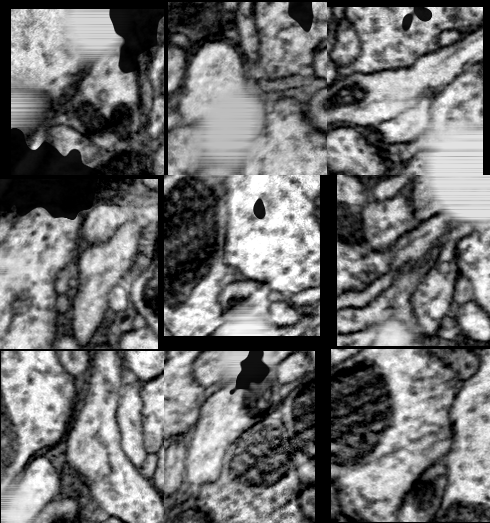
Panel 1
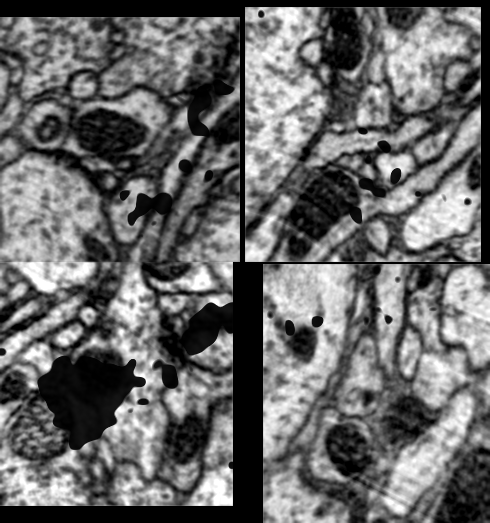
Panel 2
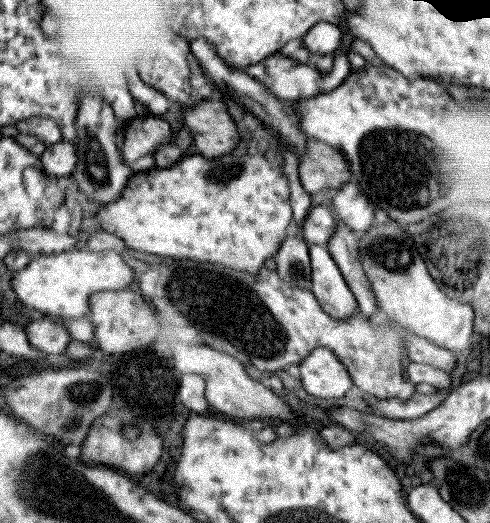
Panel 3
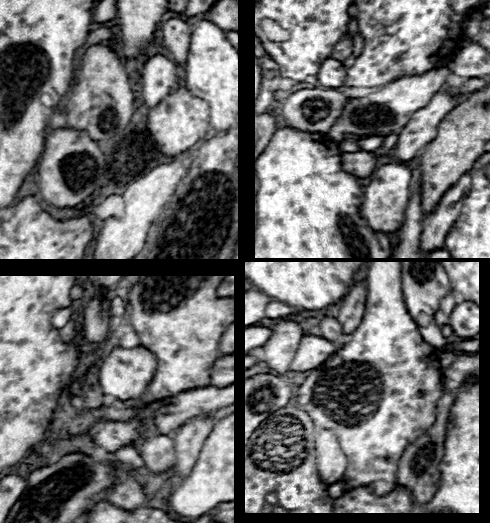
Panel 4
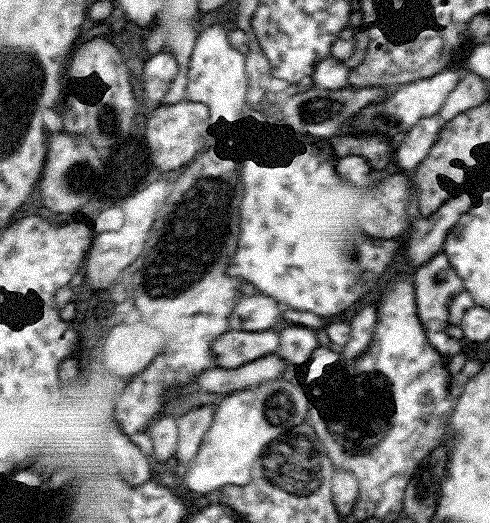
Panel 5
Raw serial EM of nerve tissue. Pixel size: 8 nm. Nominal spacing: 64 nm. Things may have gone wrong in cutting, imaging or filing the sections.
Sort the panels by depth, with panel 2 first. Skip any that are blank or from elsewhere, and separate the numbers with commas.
2, 4, 5, 3, 1

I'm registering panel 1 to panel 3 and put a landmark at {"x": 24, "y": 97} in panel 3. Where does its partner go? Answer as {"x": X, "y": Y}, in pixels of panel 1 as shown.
{"x": 376, "y": 22}

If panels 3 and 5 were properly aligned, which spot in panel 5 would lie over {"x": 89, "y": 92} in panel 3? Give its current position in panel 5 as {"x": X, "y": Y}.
{"x": 409, "y": 81}

